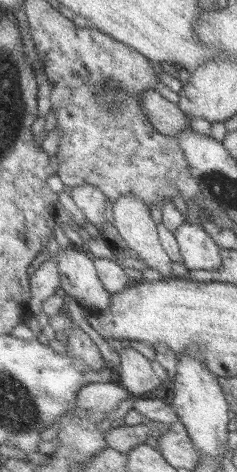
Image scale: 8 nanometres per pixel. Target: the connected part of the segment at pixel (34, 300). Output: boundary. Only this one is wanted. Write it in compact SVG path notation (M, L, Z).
M44 260L33 275L28 276L30 299L28 300L28 310L31 315L40 312L41 303L48 297L59 292L59 272L55 261Z

